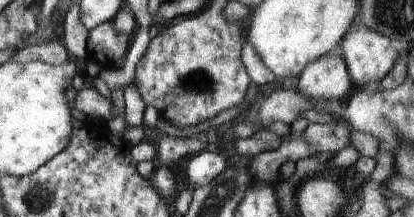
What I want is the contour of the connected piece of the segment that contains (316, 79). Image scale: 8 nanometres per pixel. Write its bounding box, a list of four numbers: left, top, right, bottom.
[294,45,354,100]

